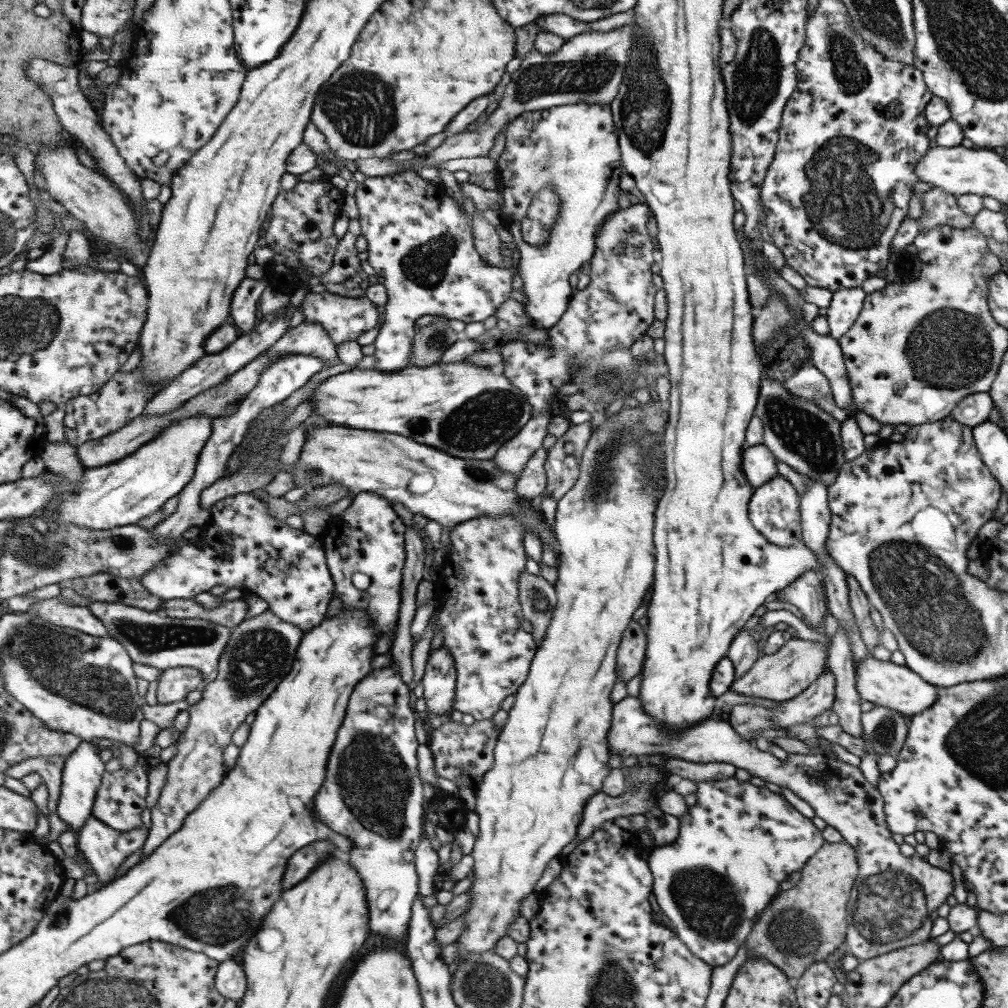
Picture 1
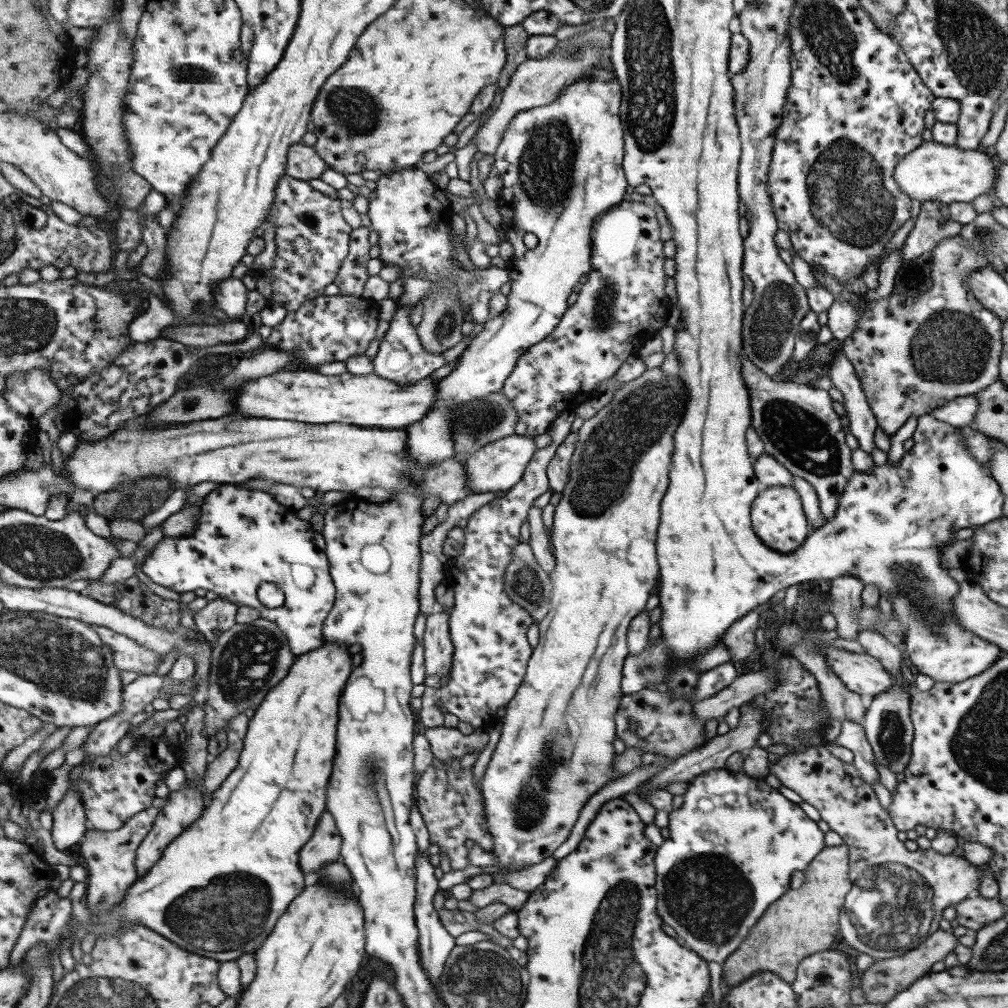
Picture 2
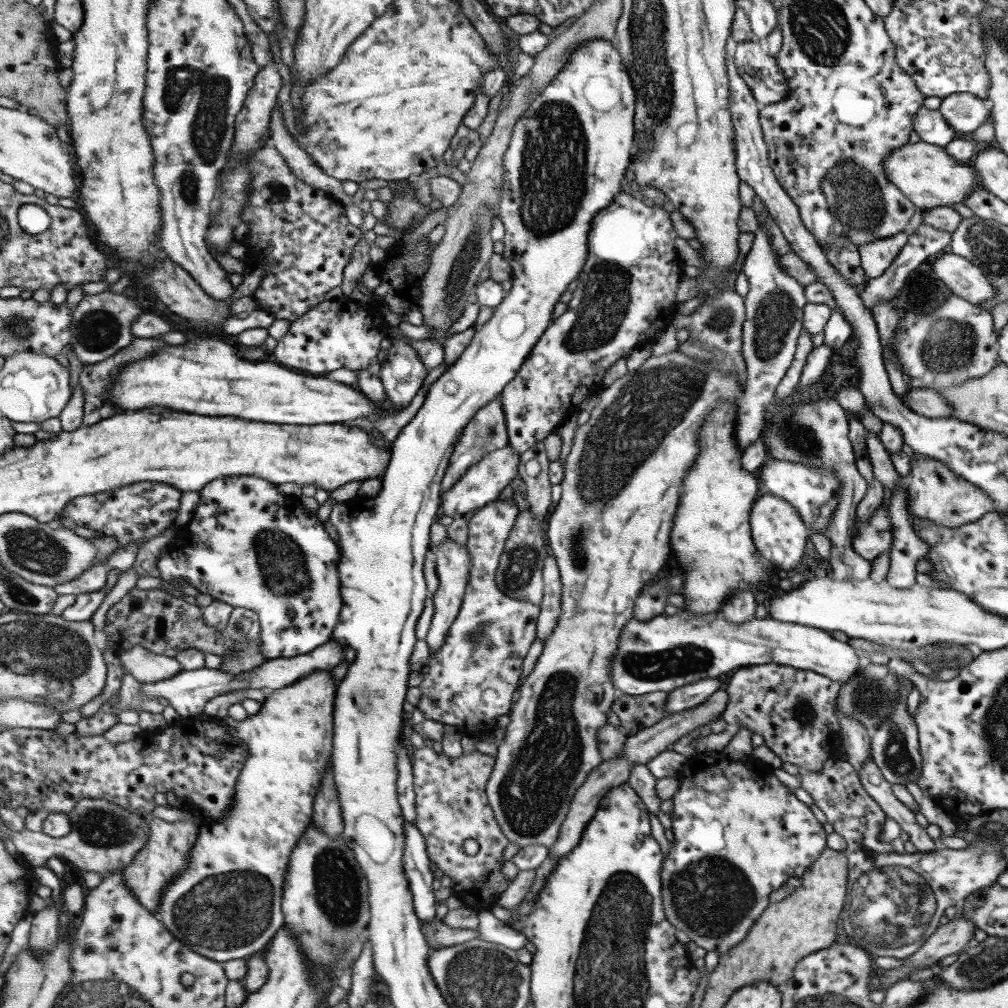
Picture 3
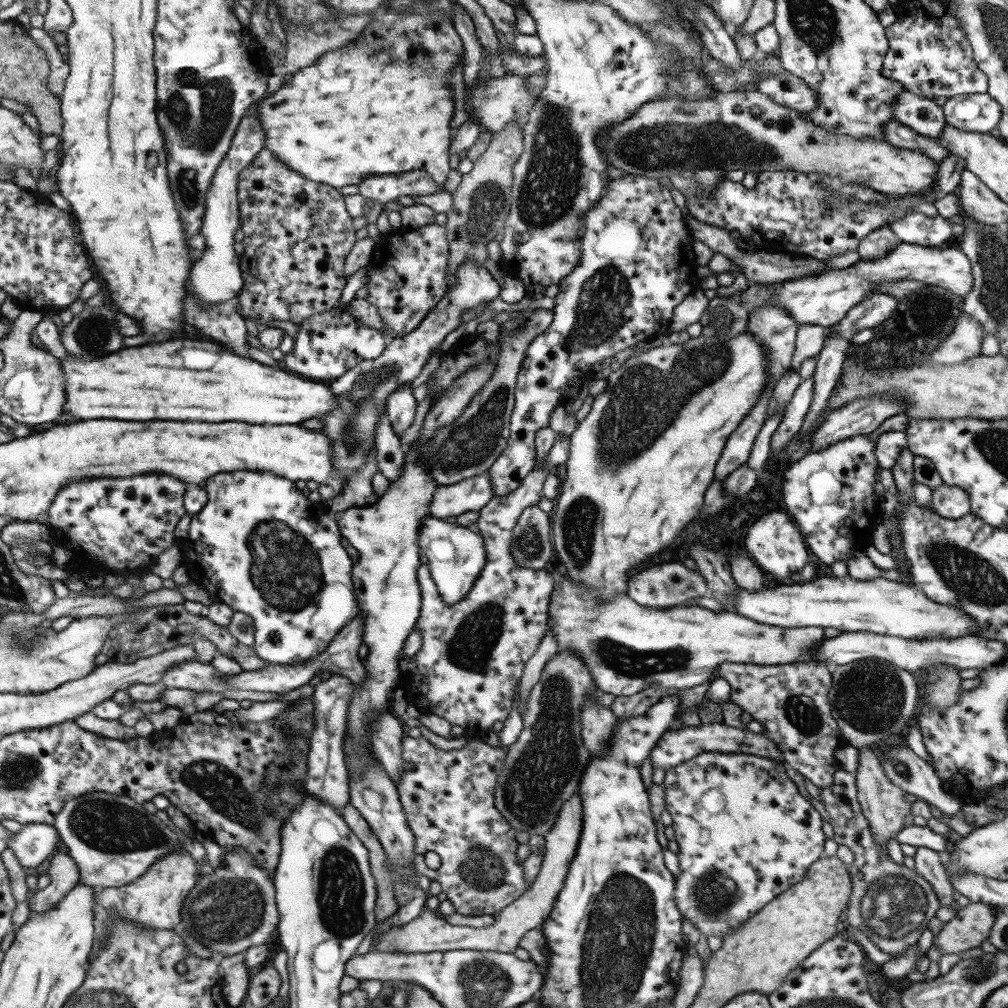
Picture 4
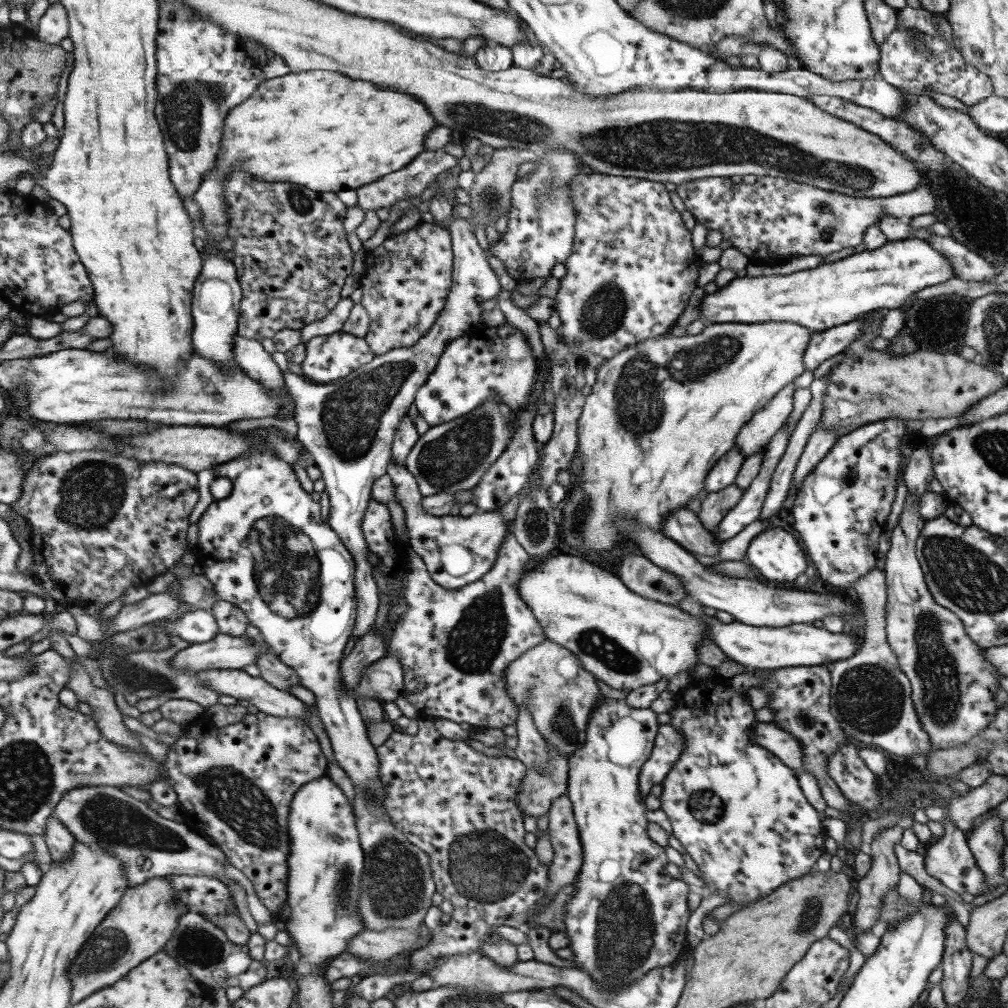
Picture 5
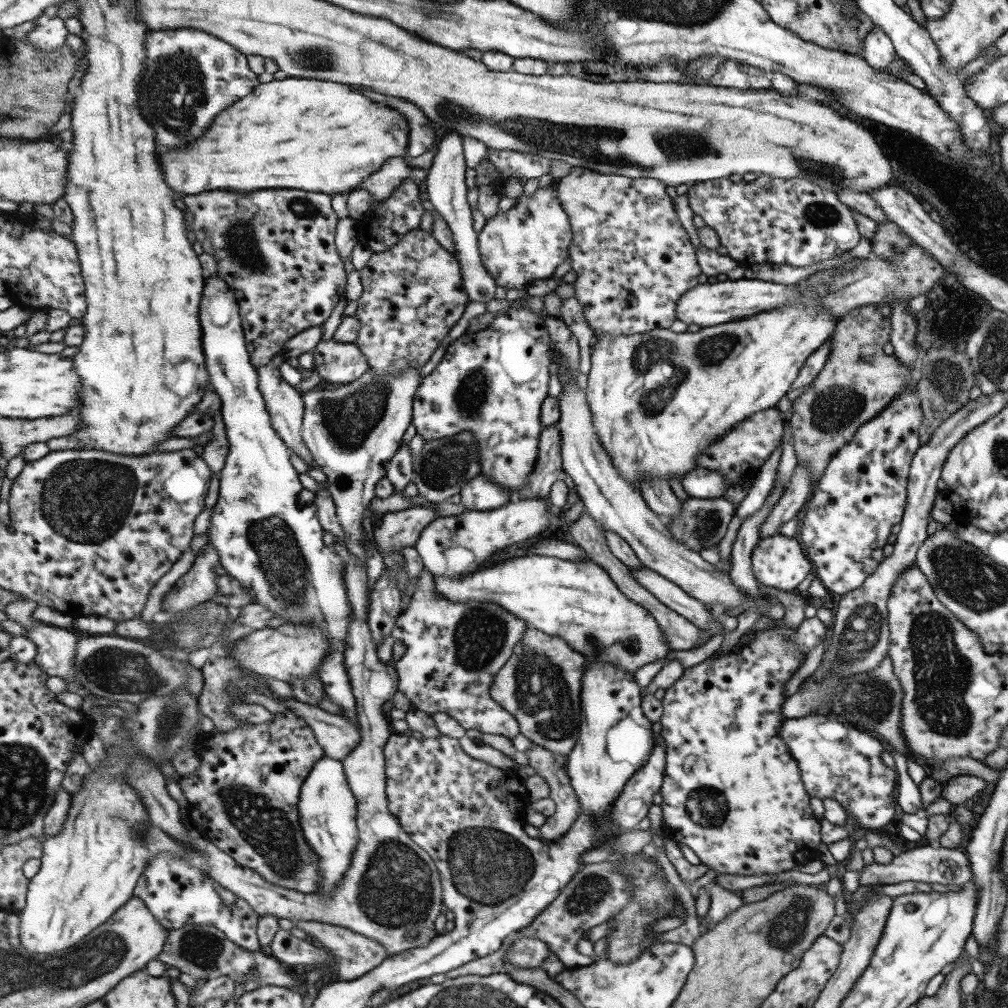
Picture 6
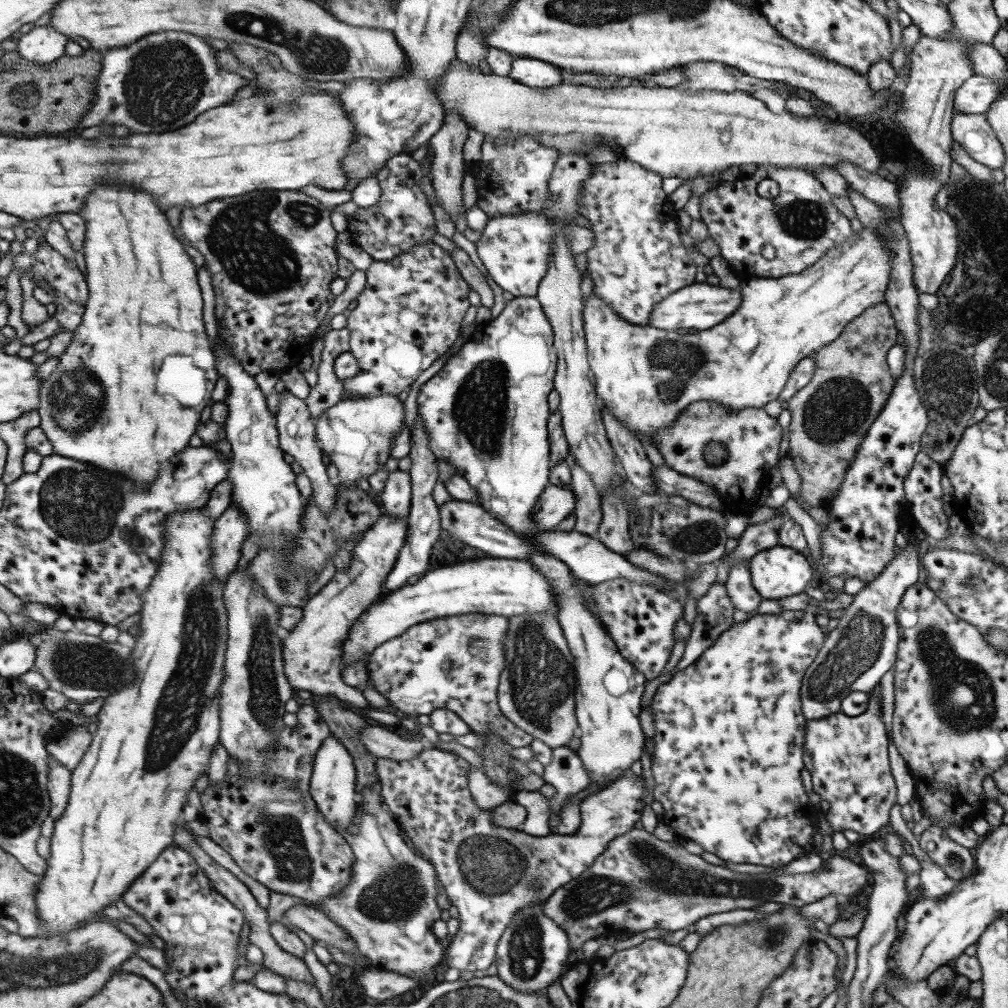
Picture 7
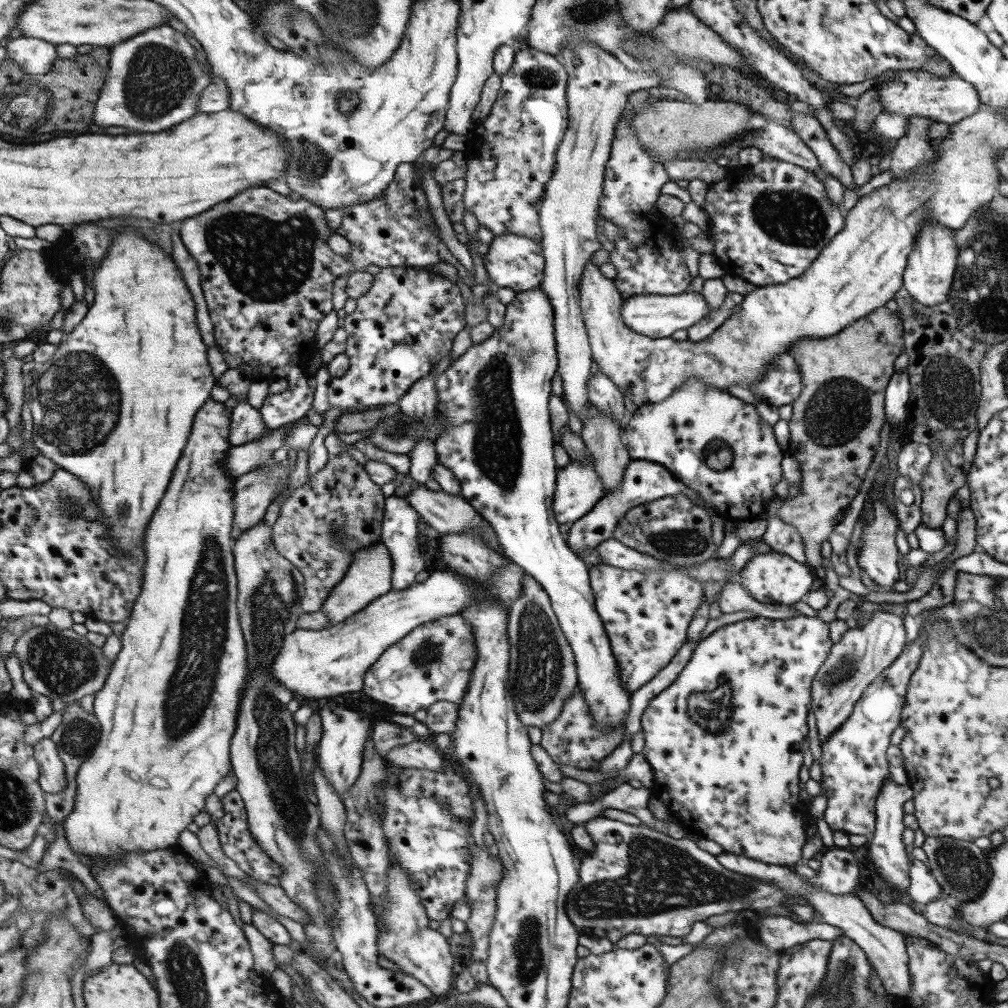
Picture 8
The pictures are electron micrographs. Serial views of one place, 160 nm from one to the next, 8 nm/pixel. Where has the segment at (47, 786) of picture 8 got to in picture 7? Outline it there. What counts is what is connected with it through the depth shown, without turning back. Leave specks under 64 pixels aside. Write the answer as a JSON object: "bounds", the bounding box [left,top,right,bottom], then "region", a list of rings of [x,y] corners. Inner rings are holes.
{"bounds":[48,752,72,820],"region":[[[49,752],[50,772],[48,790],[52,798],[50,817],[57,820],[67,808],[72,792],[72,770],[57,761]]]}

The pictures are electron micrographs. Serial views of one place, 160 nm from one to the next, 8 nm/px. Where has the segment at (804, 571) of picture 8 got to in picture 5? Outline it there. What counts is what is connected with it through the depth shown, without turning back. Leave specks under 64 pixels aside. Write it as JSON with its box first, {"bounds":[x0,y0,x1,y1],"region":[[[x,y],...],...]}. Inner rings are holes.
{"bounds":[744,526,807,582],"region":[[[769,526],[748,542],[744,560],[767,580],[791,582],[807,567],[797,540],[779,526]]]}

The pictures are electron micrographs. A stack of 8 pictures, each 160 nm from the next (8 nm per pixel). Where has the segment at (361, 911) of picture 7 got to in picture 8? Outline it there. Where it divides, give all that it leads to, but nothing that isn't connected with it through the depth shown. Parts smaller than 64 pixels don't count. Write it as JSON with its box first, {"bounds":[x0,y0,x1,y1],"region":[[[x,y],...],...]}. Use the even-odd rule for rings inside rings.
{"bounds":[378,864,457,998],"region":[[[390,864],[388,870],[390,894],[382,923],[378,920],[378,949],[381,955],[396,963],[402,971],[423,981],[435,996],[447,998],[455,991],[453,979],[457,958],[451,953],[449,939],[429,928],[431,922],[422,898],[414,889],[412,876],[400,864]]]}

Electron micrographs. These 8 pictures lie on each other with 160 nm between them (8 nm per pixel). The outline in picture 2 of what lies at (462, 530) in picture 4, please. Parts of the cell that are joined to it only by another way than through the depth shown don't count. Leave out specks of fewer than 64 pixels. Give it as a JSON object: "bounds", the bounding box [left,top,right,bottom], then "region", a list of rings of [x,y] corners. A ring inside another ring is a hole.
{"bounds":[423,609,454,688],"region":[[[438,609],[426,621],[423,635],[426,660],[425,686],[443,688],[452,679],[454,642],[450,633],[450,613]]]}

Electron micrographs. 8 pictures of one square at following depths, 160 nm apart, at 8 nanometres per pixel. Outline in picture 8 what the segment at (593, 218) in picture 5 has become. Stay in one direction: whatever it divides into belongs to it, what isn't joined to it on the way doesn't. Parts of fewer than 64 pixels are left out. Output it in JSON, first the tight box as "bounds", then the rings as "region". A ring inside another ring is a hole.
{"bounds":[598,114,690,300],"region":[[[624,114],[624,118],[615,126],[610,147],[604,166],[598,214],[611,223],[618,223],[618,230],[621,231],[617,240],[611,243],[609,253],[608,263],[617,271],[611,283],[615,285],[622,300],[635,295],[681,294],[690,284],[689,272],[683,255],[668,245],[670,220],[655,210],[661,186],[671,179],[662,163],[655,162],[642,149],[634,128],[630,126],[628,114]],[[651,226],[655,232],[653,238],[649,236]]]}

